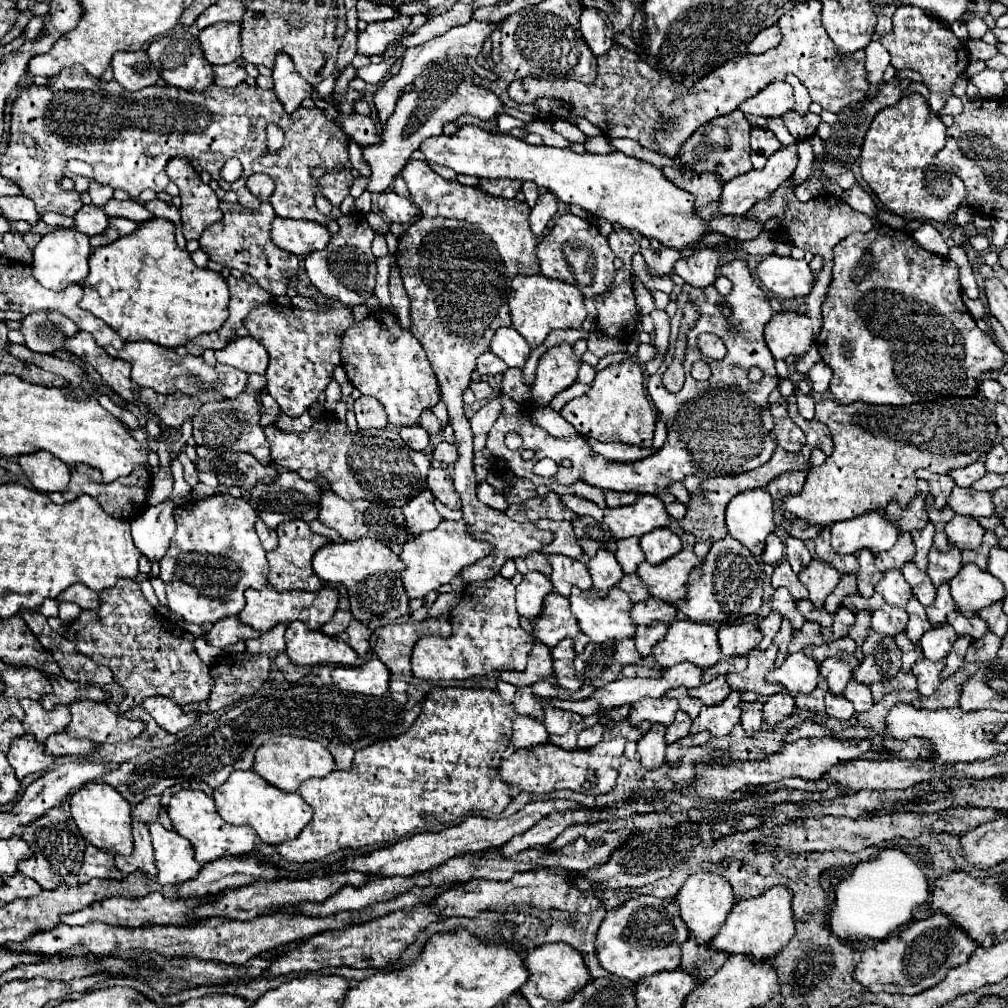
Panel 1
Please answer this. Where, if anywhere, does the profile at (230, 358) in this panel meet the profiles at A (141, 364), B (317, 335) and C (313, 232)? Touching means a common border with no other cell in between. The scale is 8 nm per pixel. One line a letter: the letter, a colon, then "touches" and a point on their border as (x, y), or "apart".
A: touches (232, 366)
B: touches (265, 350)
C: apart

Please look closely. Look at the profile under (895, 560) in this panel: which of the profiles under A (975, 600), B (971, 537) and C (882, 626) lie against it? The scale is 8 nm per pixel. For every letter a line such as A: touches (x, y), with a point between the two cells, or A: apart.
A: apart
B: apart
C: apart

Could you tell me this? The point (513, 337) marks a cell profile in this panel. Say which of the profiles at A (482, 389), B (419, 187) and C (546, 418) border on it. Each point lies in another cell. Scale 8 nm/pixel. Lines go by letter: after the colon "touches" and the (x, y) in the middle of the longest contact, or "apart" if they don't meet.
A: apart
B: touches (495, 333)
C: apart

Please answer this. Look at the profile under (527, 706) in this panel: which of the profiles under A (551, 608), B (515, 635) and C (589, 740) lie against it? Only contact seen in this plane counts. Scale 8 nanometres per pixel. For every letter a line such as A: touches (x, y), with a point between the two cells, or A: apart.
A: apart
B: apart
C: apart

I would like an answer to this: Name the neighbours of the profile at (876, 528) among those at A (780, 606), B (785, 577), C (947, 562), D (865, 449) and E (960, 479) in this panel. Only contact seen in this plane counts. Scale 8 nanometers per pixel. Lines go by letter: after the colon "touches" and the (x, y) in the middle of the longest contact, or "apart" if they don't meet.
A: apart
B: apart
C: apart
D: touches (856, 516)
E: apart

